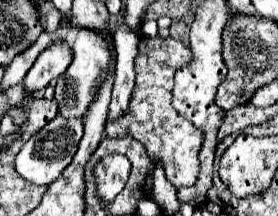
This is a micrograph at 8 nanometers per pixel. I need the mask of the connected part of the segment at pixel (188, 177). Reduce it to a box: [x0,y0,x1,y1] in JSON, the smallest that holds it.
[107,37,203,189]

